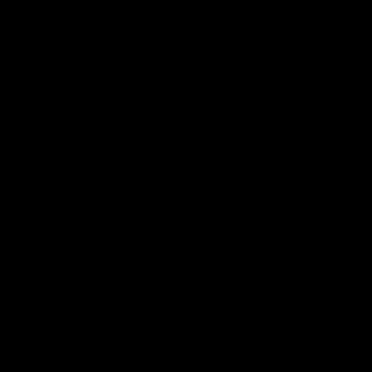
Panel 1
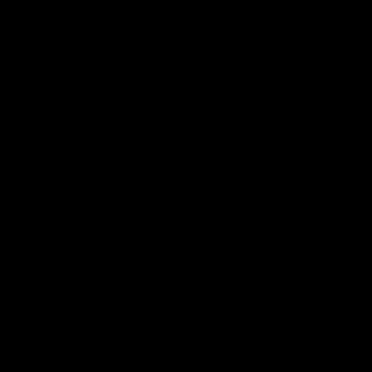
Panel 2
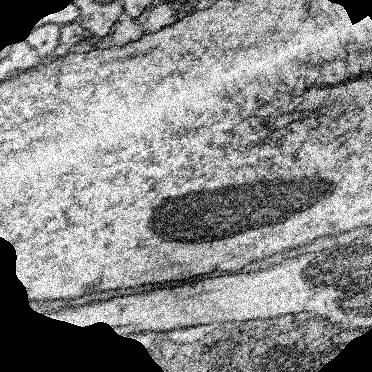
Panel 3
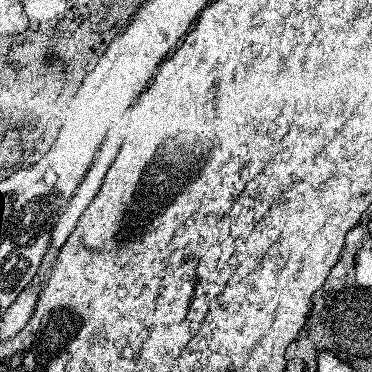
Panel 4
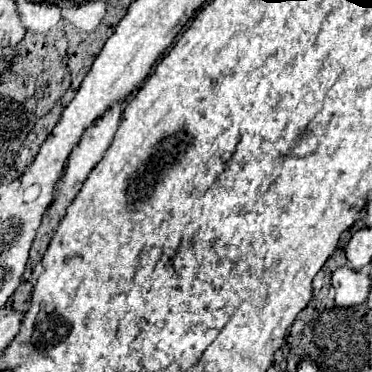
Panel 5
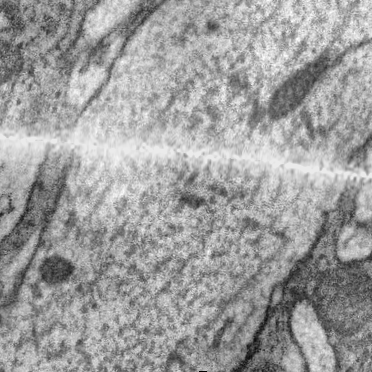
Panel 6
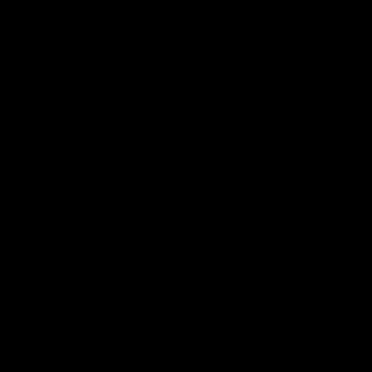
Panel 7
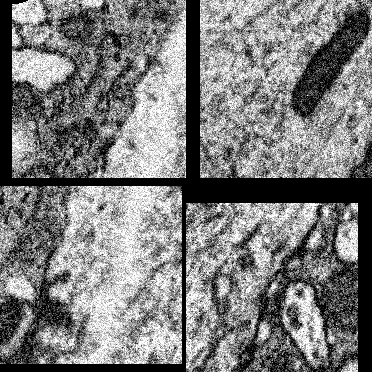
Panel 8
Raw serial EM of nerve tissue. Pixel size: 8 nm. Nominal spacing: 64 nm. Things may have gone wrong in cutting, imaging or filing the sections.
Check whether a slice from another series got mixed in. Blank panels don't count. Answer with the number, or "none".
none

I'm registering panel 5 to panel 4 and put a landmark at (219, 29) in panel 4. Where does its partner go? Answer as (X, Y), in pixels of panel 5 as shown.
(210, 30)

